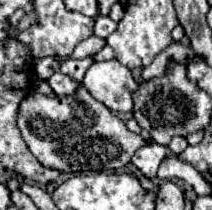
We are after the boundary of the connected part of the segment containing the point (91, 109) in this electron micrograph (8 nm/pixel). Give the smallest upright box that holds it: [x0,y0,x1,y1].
[17,89,153,173]

